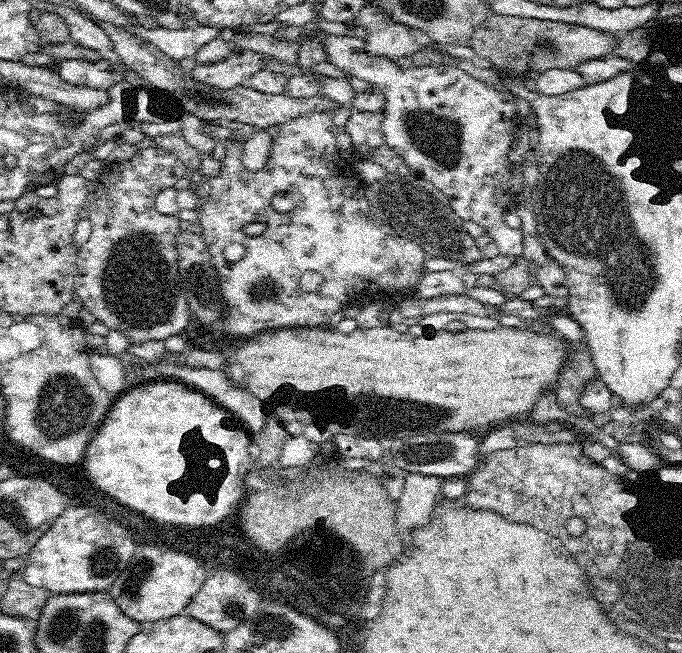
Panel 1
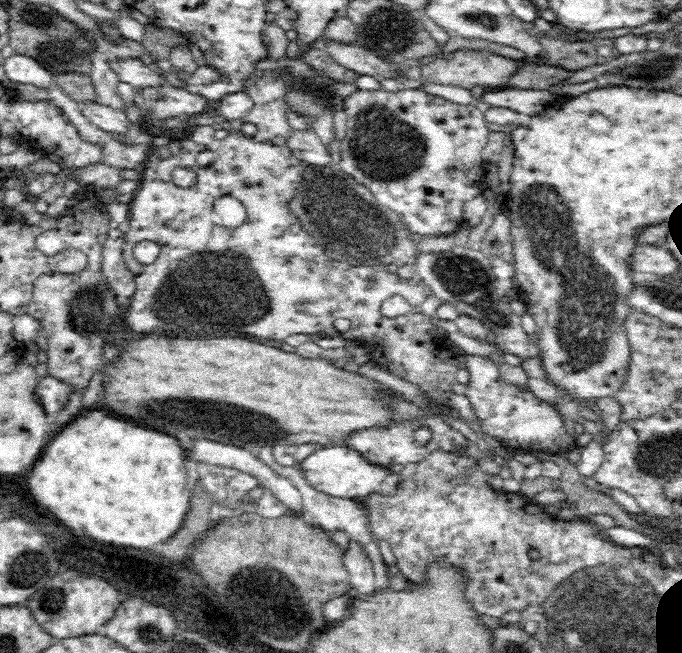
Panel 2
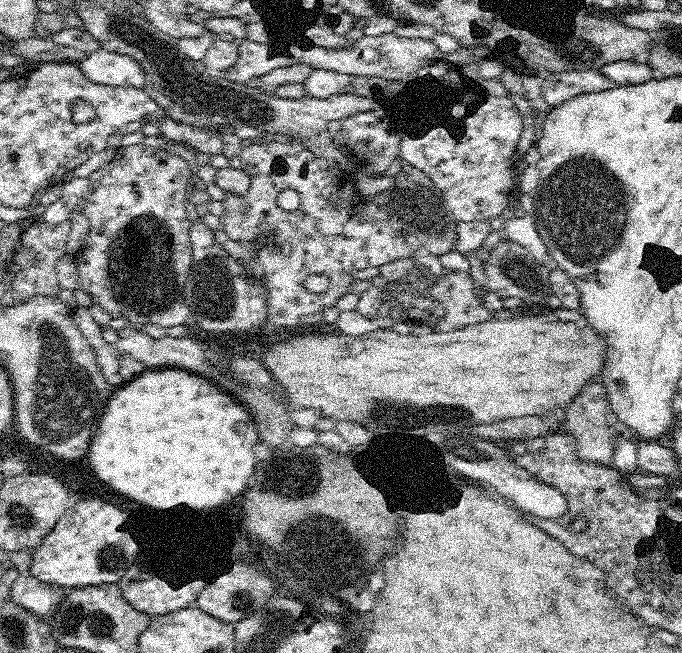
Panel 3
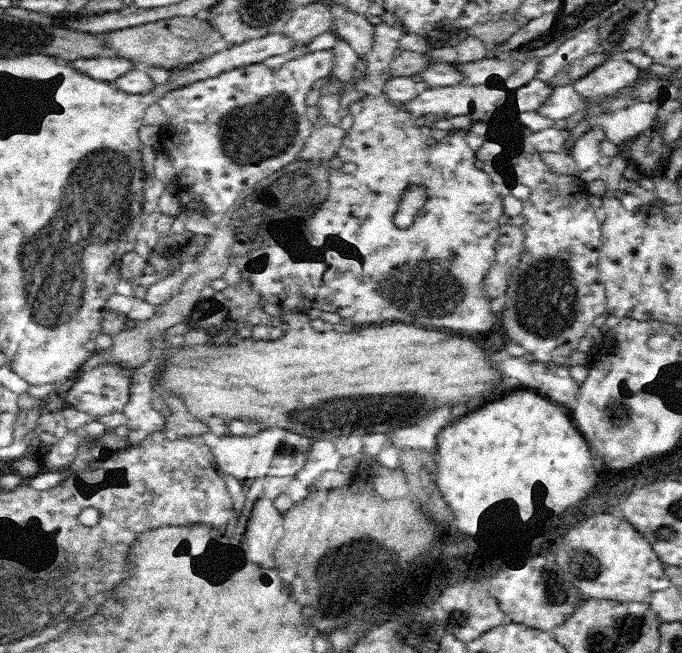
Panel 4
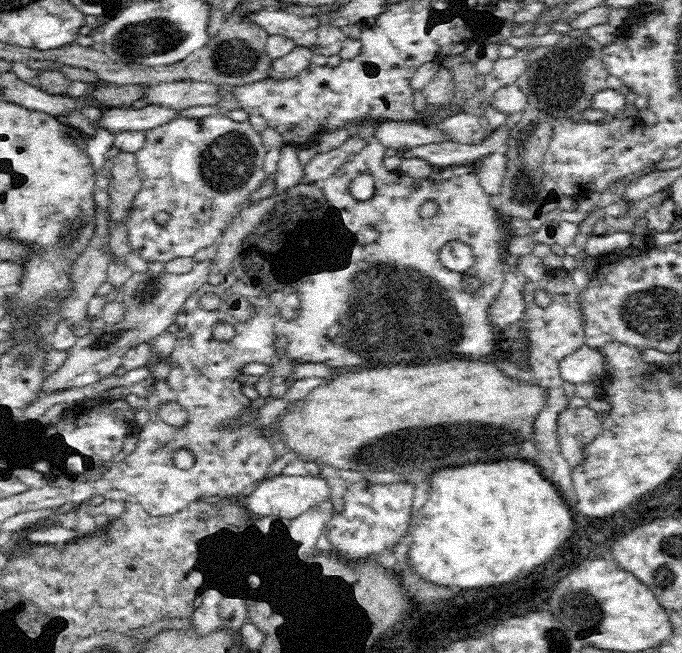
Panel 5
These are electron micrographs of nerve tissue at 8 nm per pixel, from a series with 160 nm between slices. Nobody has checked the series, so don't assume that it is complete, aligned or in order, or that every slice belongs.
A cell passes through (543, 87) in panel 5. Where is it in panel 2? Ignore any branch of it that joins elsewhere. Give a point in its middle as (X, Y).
(35, 32)

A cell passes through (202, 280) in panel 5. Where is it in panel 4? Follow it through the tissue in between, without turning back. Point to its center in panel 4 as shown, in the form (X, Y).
(172, 249)

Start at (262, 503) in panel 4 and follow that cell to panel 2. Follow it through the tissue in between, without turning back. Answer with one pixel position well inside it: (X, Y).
(362, 576)

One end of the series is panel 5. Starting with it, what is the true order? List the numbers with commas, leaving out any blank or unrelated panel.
5, 2, 4, 1, 3

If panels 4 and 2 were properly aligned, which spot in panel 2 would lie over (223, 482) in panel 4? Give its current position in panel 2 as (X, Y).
(402, 506)

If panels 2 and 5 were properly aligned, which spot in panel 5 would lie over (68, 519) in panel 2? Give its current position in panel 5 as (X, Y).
(535, 552)

